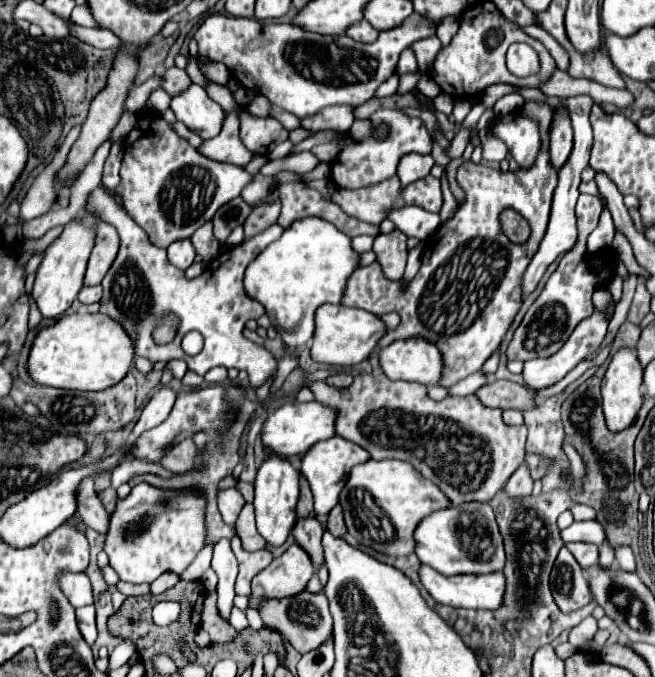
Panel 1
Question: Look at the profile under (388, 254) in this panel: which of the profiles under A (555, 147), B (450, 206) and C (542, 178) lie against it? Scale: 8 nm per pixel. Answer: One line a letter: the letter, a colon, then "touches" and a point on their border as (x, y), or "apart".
A: apart
B: apart
C: touches (384, 272)

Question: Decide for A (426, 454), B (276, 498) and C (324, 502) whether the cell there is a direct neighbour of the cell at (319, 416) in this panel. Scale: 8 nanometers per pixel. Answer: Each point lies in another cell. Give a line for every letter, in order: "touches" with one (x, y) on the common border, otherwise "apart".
A: touches (330, 406)
B: touches (278, 454)
C: touches (317, 442)

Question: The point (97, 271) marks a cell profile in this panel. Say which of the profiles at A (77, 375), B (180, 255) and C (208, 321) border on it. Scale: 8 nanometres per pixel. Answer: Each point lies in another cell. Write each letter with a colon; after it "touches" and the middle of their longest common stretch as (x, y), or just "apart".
A: apart
B: apart
C: touches (118, 247)

